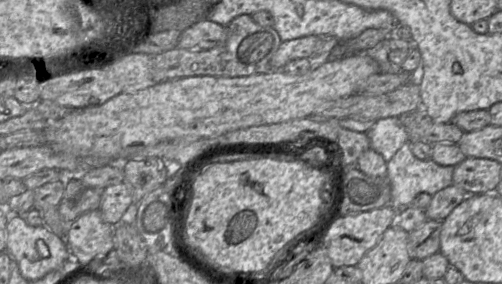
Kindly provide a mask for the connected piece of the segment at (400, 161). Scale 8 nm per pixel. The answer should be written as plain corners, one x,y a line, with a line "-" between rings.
405,143
387,162
387,177
391,184
391,203
396,211
412,205
418,194
427,193
431,196
453,184
454,166
441,166
431,160
420,160
411,151
410,143

